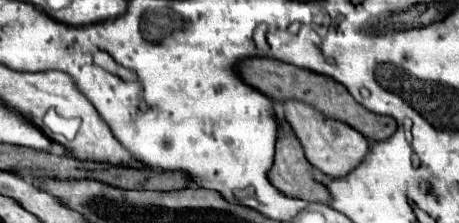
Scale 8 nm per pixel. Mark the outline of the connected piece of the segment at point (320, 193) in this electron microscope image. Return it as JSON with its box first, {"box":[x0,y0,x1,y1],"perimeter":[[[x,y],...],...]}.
{"box":[268,123,332,203],"perimeter":[[[278,123],[276,157],[272,169],[268,171],[268,179],[276,187],[280,187],[280,191],[288,197],[314,203],[332,201],[328,189],[320,181],[316,181],[312,165],[308,163],[298,137],[294,135],[294,131],[284,129],[280,123]]]}

